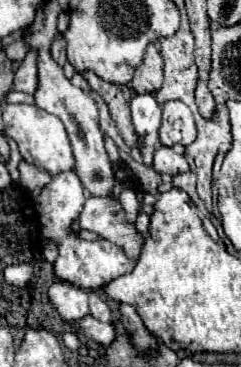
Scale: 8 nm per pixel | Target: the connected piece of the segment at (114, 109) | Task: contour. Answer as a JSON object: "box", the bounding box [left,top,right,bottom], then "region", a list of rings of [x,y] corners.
{"box":[83,72,137,146],"region":[[[83,72],[85,80],[89,86],[107,102],[109,114],[113,116],[113,122],[117,124],[119,134],[123,136],[127,146],[137,146],[137,134],[131,124],[131,112],[129,112],[129,102],[131,102],[131,88],[127,84],[109,84],[101,80],[95,72]]]}

